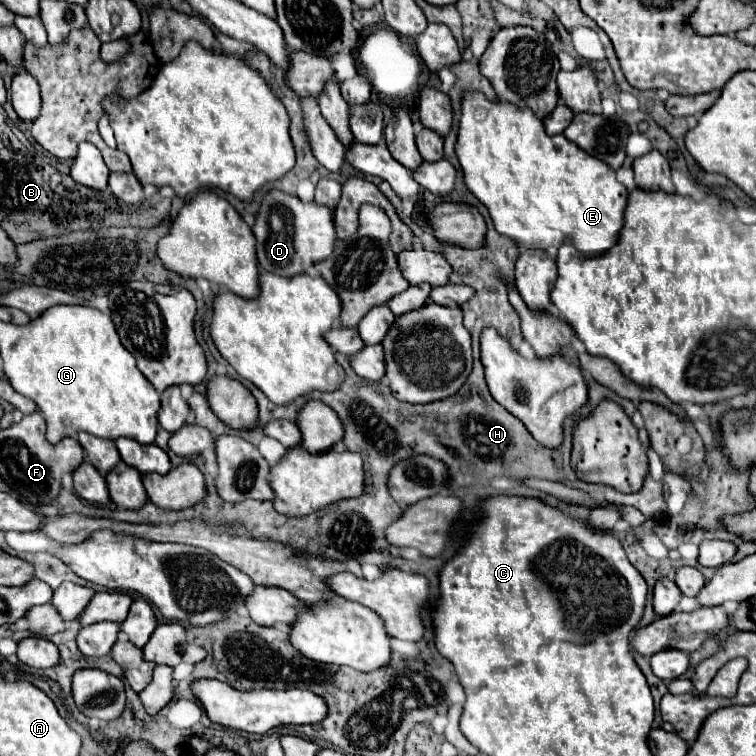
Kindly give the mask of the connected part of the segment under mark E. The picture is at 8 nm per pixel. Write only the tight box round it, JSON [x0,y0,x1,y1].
[455,92,629,258]

